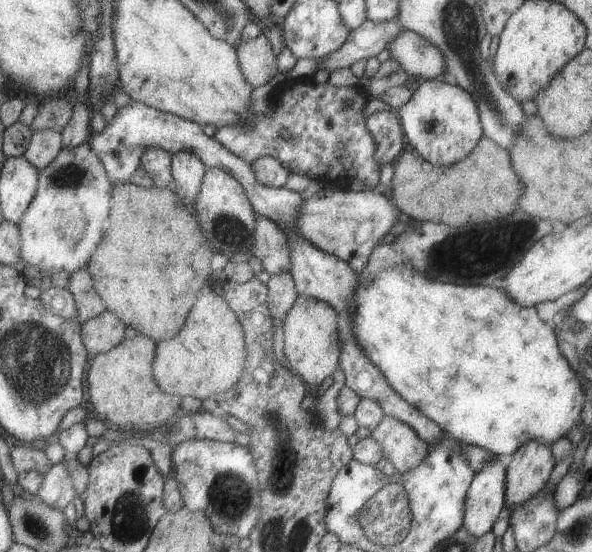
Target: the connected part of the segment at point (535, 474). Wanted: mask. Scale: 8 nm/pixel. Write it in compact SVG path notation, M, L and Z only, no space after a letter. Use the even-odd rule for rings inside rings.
M539 441L523 443L515 453L505 471L506 487L504 509L525 503L543 489L549 473L555 465L550 446Z

